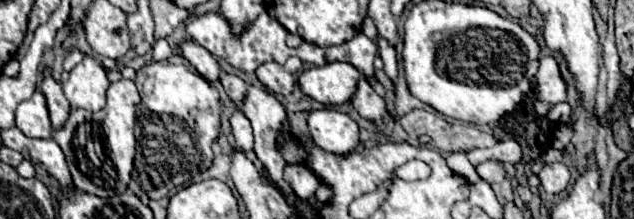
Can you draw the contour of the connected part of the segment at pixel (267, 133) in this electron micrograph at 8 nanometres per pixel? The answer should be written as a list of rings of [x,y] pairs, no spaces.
[[[249,87],[249,89],[247,89],[247,99],[241,103],[239,109],[247,115],[247,119],[249,119],[251,125],[253,125],[253,133],[255,133],[255,153],[257,153],[259,161],[265,165],[265,169],[267,169],[271,181],[273,181],[285,195],[293,195],[291,185],[283,179],[285,159],[283,159],[283,155],[281,155],[281,151],[279,151],[279,145],[277,145],[277,143],[279,143],[279,135],[281,135],[283,121],[287,119],[283,105],[277,101],[277,97],[275,97],[273,93],[265,91],[265,89]]]

